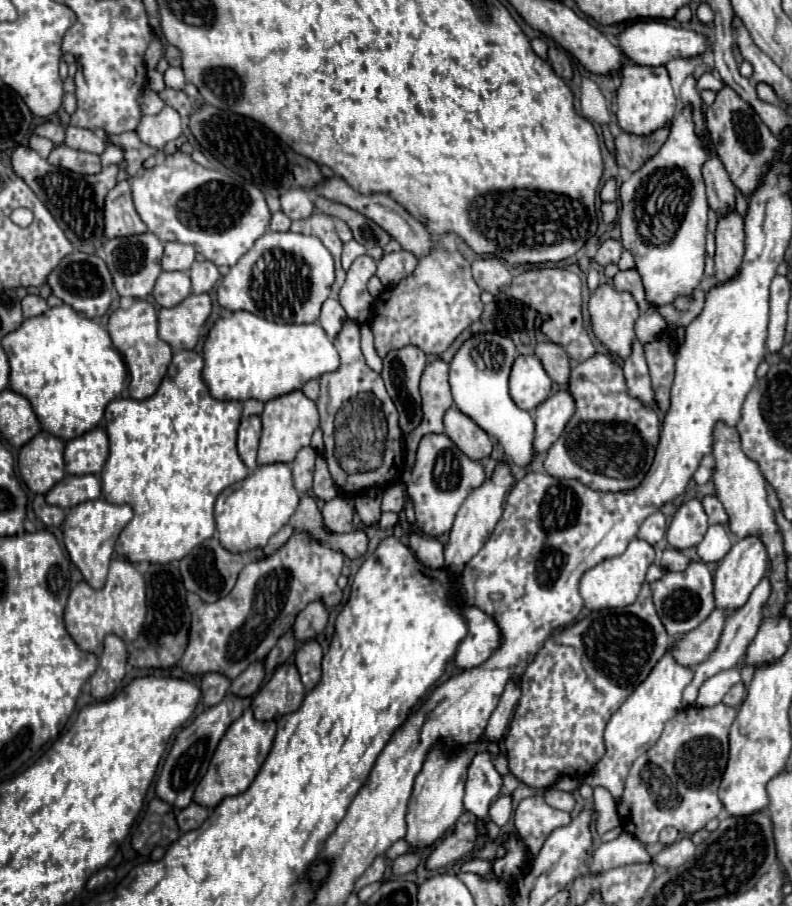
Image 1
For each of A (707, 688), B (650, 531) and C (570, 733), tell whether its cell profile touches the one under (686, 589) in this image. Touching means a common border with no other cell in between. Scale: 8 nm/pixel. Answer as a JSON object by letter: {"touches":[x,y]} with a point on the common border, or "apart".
{"A":"apart","B":"apart","C":{"touches":[657,614]}}

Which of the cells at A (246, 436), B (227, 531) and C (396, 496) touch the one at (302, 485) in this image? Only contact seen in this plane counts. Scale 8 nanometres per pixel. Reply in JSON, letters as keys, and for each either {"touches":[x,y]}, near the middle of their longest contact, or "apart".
{"A":"apart","B":{"touches":[292,480]},"C":"apart"}

